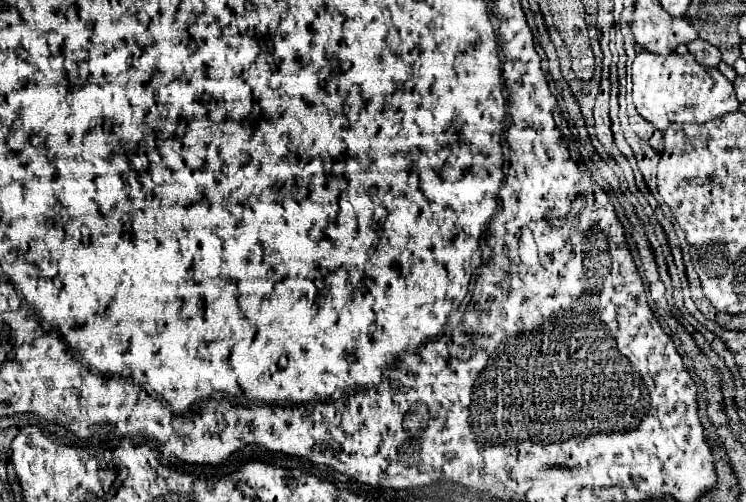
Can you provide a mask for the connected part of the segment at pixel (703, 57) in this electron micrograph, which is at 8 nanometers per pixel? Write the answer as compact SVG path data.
M696 39L692 41L692 49L688 45L688 51L698 59L698 63L704 63L704 65L718 65L720 63L720 49L710 45L708 41L702 41L702 39Z

